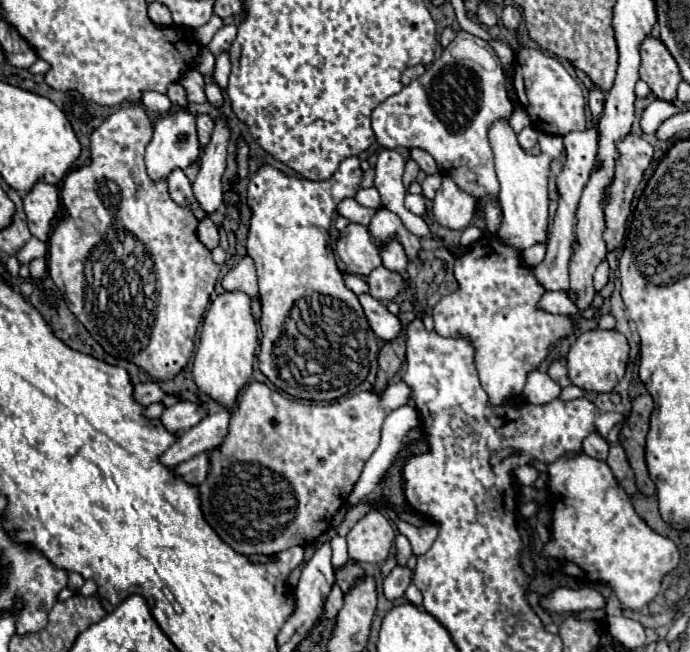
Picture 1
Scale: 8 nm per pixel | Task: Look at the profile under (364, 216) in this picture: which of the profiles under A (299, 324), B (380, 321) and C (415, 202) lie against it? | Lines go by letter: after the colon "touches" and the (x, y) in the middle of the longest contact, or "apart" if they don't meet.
A: touches (342, 199)
B: apart
C: apart

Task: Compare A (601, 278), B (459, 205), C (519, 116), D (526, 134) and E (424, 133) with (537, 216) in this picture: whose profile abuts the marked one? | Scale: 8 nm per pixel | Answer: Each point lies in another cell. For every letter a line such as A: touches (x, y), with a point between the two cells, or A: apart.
A: apart
B: apart
C: touches (512, 128)
D: touches (520, 145)
E: touches (493, 155)

